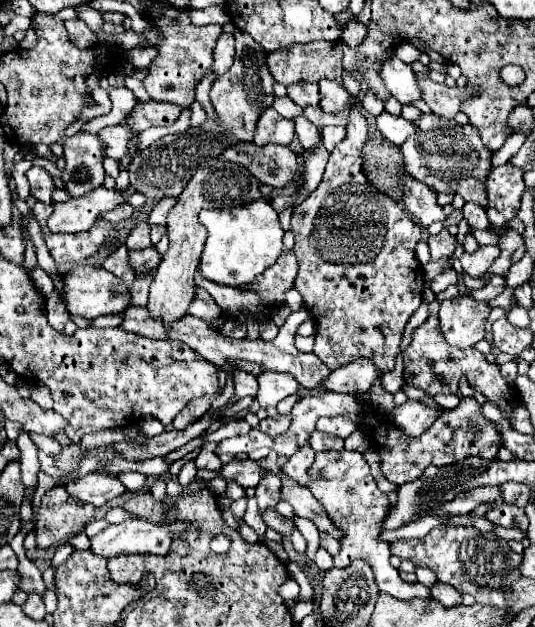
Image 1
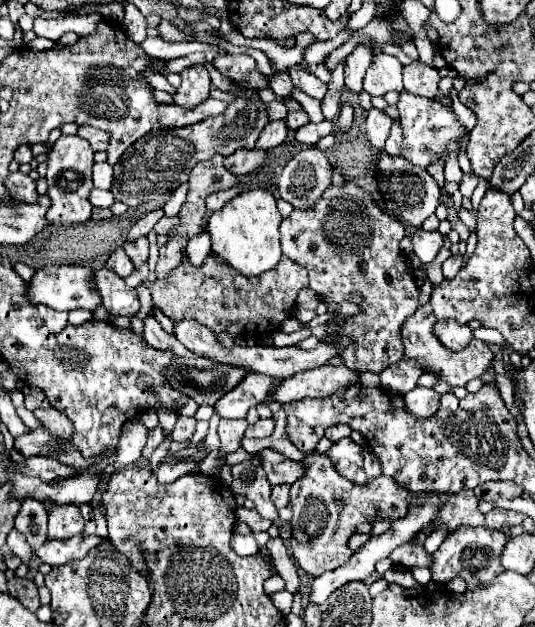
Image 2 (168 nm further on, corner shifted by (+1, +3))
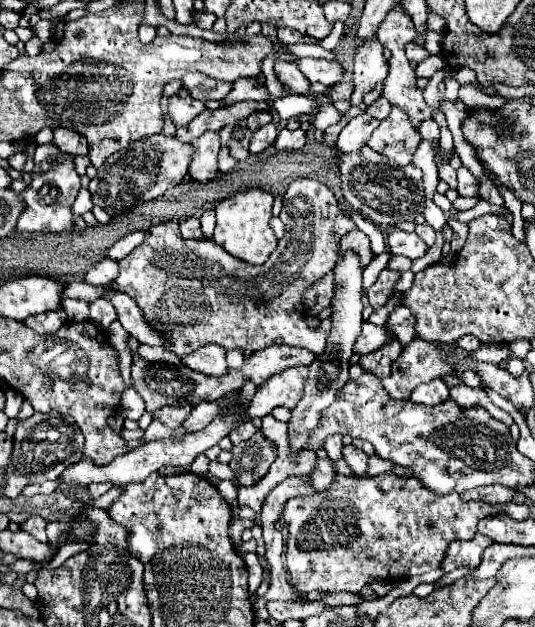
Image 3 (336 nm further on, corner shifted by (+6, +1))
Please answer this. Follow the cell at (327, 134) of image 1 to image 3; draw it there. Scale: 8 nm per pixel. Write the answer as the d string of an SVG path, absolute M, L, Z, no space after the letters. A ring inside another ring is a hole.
M282 128L278 132L278 138L274 140L274 148L276 150L300 150L306 144L306 134L298 128L298 130L288 130Z

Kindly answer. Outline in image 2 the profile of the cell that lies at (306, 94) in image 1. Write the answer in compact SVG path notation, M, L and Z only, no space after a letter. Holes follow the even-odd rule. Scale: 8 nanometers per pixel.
M277 72L271 76L271 90L277 94L277 96L291 96L295 86L291 82L291 76L289 72Z

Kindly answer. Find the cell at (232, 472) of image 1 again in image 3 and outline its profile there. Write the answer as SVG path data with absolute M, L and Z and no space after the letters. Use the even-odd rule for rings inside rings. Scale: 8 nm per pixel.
M328 458L326 460L318 460L316 470L310 476L312 476L312 486L316 490L326 490L334 482L334 476L336 476L334 462L328 460Z

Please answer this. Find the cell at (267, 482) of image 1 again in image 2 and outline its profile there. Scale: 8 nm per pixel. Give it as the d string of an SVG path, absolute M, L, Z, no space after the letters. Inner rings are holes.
M273 486L271 498L273 498L273 504L277 508L287 506L287 502L289 502L289 486Z

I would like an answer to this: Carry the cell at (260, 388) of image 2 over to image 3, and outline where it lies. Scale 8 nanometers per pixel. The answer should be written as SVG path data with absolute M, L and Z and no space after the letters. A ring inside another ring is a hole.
M202 402L198 406L194 406L194 410L190 412L190 416L184 420L182 428L188 432L198 432L204 430L206 424L210 424L210 420L214 420L214 416L222 414L222 406L218 402Z

